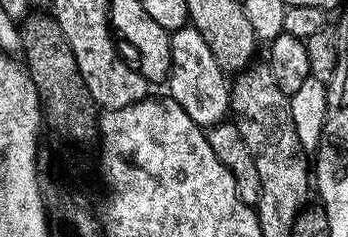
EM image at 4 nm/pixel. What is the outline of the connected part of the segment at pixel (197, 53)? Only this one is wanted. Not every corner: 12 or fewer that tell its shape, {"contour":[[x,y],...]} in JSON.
{"contour":[[187,23],[170,34],[169,100],[197,125],[227,120],[231,82]]}

